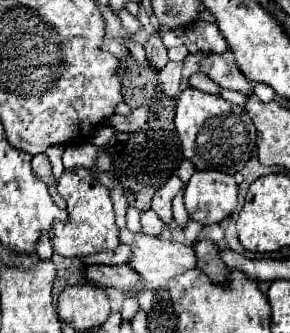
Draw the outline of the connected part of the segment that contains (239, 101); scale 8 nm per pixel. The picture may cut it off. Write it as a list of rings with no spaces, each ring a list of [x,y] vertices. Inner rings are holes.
[[[219,89],[219,95],[229,101],[229,103],[235,103],[235,105],[245,105],[245,95],[241,91],[229,91],[229,89]]]

